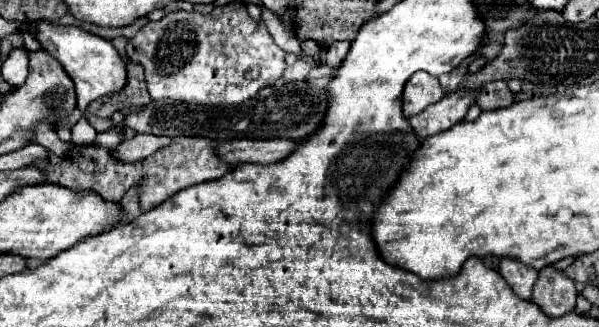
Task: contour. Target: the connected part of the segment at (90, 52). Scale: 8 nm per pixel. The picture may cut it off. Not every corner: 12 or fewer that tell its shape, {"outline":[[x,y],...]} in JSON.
{"outline":[[37,22],[31,34],[75,82],[73,144],[95,141],[85,108],[127,82],[113,44],[77,26]]}

